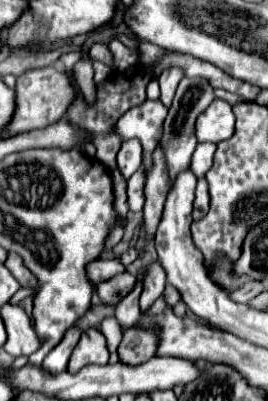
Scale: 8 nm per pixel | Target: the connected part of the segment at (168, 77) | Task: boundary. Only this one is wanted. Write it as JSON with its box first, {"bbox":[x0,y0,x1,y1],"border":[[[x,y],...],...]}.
{"bbox":[159,66,183,106],"border":[[[171,66],[171,68],[165,68],[159,76],[159,84],[161,84],[161,100],[163,104],[171,106],[171,100],[173,100],[173,94],[177,90],[177,84],[179,80],[183,78],[183,70],[179,66]]]}

